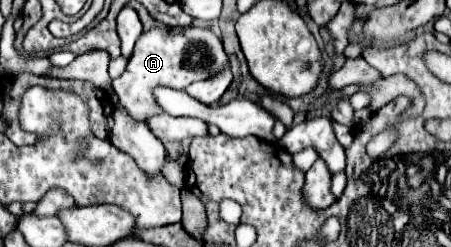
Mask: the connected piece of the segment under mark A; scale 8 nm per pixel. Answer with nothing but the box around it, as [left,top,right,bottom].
[113,25,227,119]

